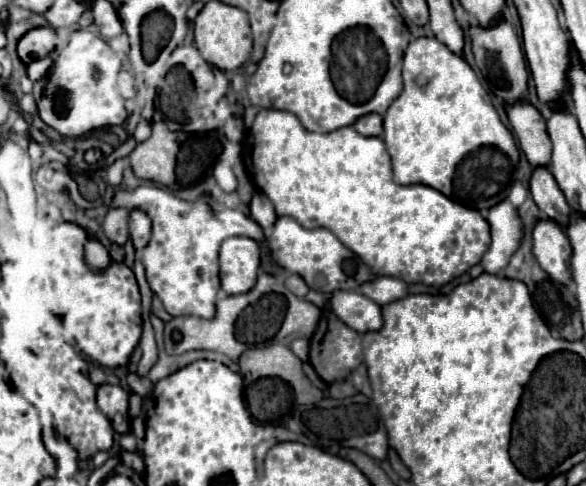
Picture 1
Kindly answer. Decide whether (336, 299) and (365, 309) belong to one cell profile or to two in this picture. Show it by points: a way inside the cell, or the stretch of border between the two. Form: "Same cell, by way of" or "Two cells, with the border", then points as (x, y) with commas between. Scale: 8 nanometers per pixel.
Same cell, by way of (359, 307)

